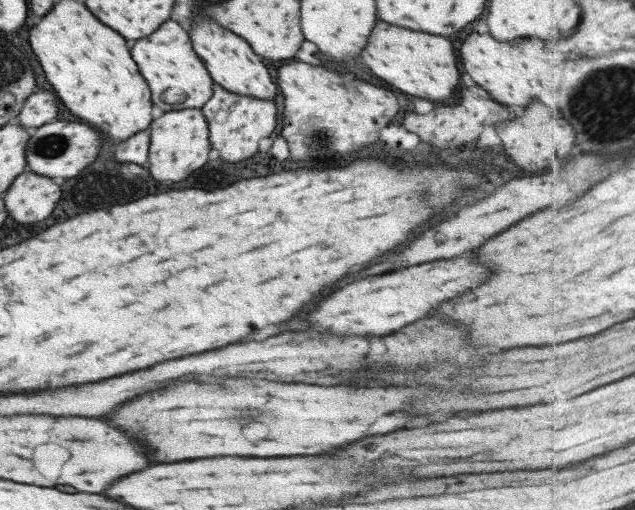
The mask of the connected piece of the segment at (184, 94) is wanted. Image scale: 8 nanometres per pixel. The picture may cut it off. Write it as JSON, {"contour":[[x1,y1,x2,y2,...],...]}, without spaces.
{"contour":[[167,19,149,36,135,40,129,50,139,74,145,78,151,90,151,102,163,113,187,108,200,109,211,98,214,83,200,58,193,52,191,44,187,30]]}

